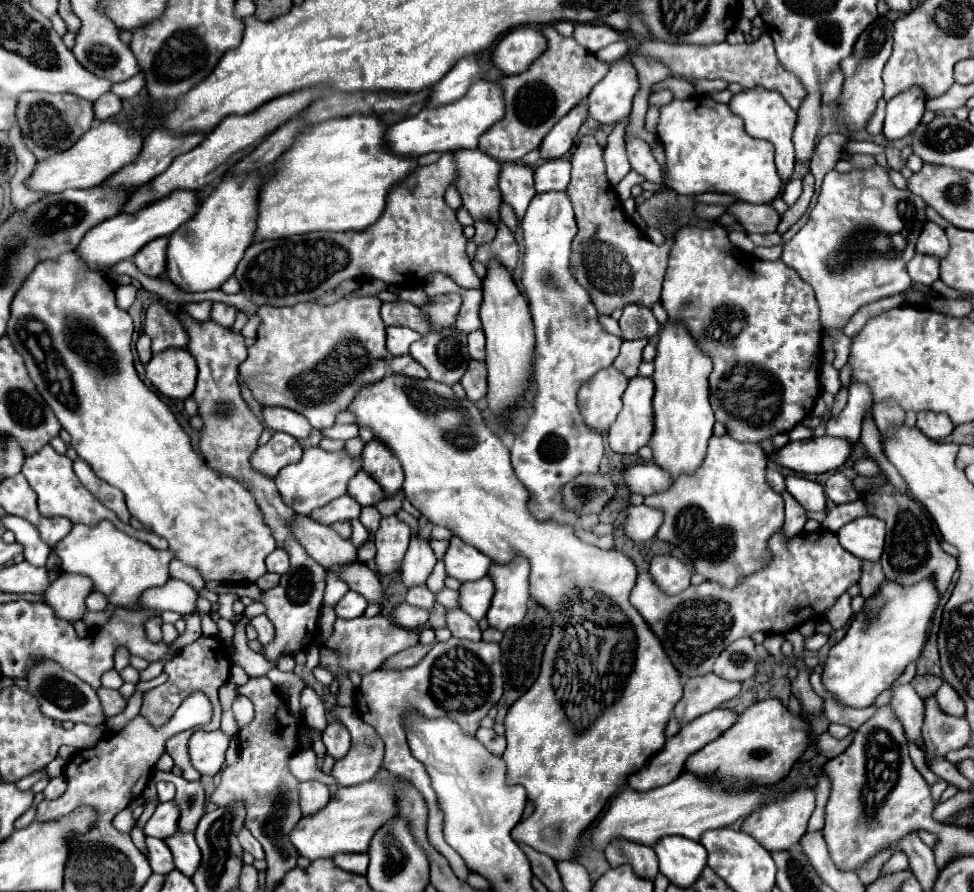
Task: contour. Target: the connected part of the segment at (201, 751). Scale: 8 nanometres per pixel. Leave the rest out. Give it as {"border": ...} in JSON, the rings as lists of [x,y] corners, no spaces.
{"border":[[[196,731],[188,743],[194,769],[200,775],[214,777],[224,765],[224,753],[228,749],[228,743],[230,739],[222,731]]]}

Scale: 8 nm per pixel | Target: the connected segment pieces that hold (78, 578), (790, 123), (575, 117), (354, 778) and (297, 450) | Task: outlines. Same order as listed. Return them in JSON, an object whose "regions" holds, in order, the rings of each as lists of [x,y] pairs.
{"regions":[[[[62,575],[44,591],[44,601],[52,607],[52,611],[68,621],[76,623],[82,619],[86,605],[84,599],[92,591],[92,581],[82,575]]],[[[746,89],[744,93],[738,93],[730,101],[730,111],[740,115],[746,123],[746,133],[754,139],[766,139],[776,149],[776,167],[782,183],[788,183],[794,171],[794,145],[792,145],[792,131],[796,127],[796,111],[790,109],[790,105],[784,101],[784,97],[776,91],[764,91],[764,89]]],[[[582,101],[566,117],[562,117],[552,127],[552,131],[544,137],[542,145],[538,147],[540,157],[542,159],[558,159],[558,157],[566,155],[572,149],[574,137],[576,137],[576,133],[580,129],[582,121],[586,119],[586,115],[588,115],[588,107],[586,107],[586,101]]],[[[334,705],[330,707],[330,713],[352,735],[352,747],[348,755],[334,765],[332,777],[346,787],[372,781],[376,777],[376,771],[380,771],[384,759],[382,739],[376,735],[374,727],[370,727],[360,719],[354,707]]],[[[274,433],[272,439],[264,447],[258,447],[252,455],[252,467],[268,477],[274,477],[282,467],[300,461],[300,457],[302,447],[292,435]]]]}

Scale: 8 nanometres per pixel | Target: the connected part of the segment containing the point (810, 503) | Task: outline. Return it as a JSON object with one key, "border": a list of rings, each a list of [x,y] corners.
{"border":[[[786,477],[786,489],[806,511],[826,509],[826,495],[820,483],[804,477]]]}

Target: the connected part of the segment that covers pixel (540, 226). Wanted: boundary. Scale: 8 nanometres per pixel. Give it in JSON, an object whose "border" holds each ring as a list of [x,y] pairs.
{"border":[[[564,191],[538,193],[522,219],[522,231],[522,287],[536,327],[534,379],[538,387],[534,413],[512,443],[512,467],[516,477],[530,491],[528,509],[538,521],[576,525],[580,515],[572,515],[572,511],[560,503],[560,487],[580,473],[596,473],[604,457],[602,433],[590,431],[590,427],[582,423],[576,391],[600,369],[612,365],[622,341],[602,329],[588,291],[576,283],[570,271],[570,243],[578,227],[568,195]]]}

